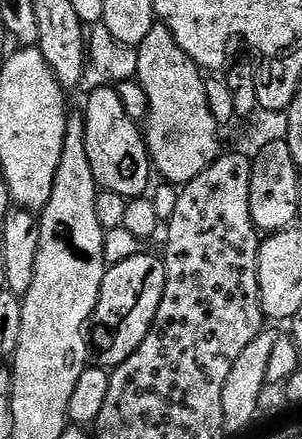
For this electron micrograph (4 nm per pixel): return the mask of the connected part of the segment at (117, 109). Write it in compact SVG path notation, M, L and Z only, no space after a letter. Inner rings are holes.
M116 87L97 88L85 100L83 111L87 126L87 158L91 162L91 174L95 174L98 189L111 194L123 194L126 200L144 197L149 188L151 161L145 146L145 137L138 121L123 110L123 98Z

